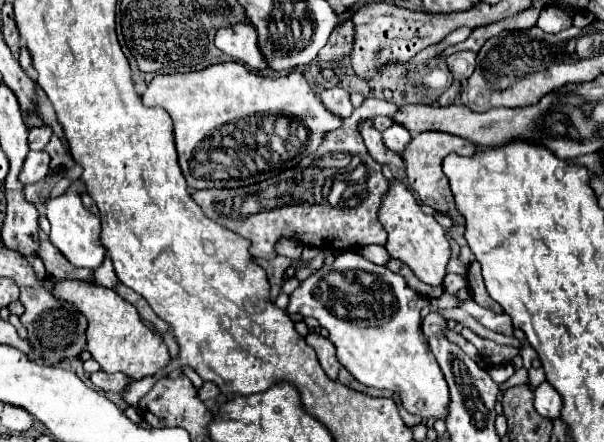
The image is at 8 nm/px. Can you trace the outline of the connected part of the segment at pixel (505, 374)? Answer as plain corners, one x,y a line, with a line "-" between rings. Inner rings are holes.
511,364
491,366
491,368
489,368
489,374
491,374
491,378
493,378
497,384
503,384
503,382
507,382
507,380
515,374
515,368
513,368

